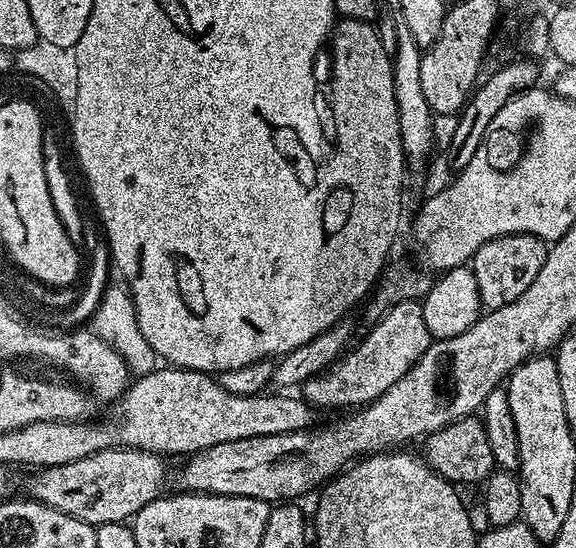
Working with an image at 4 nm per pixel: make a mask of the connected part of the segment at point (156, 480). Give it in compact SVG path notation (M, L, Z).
M98 450L81 460L60 466L44 466L27 478L28 499L57 508L77 520L97 527L106 522L126 523L145 504L160 493L164 459L148 450Z

